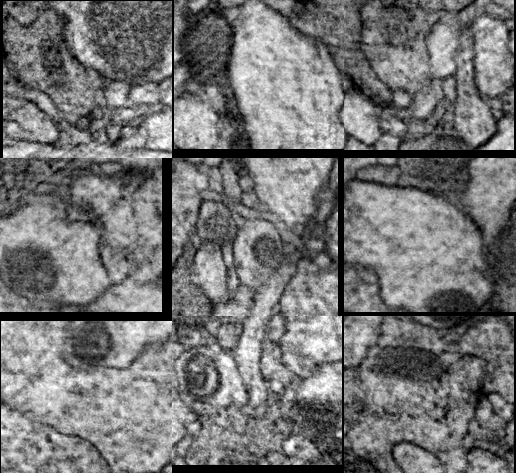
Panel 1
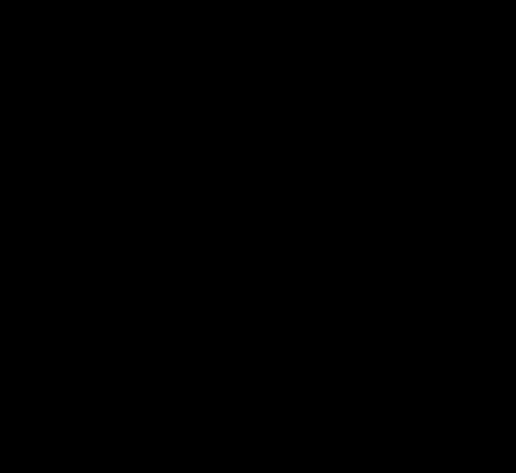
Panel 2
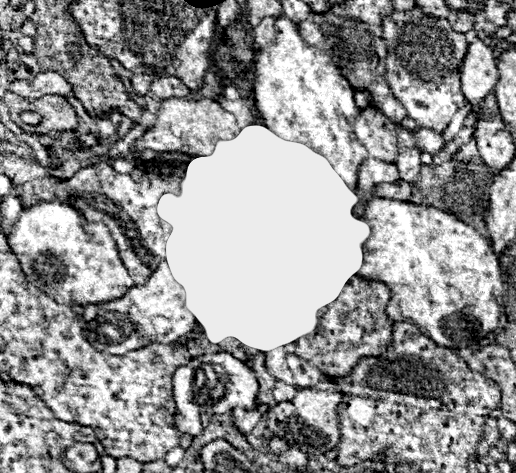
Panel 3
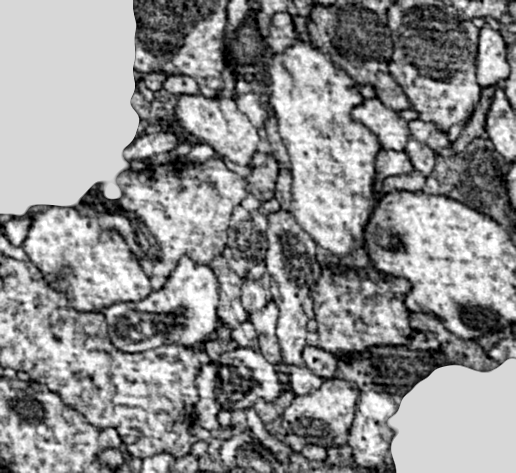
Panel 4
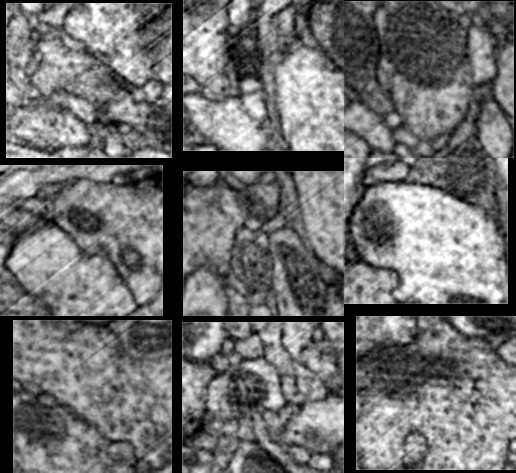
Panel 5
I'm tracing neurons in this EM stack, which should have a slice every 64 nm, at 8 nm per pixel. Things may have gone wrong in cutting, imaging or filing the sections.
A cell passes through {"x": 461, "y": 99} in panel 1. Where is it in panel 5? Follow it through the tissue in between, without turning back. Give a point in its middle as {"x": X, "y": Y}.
{"x": 496, "y": 133}

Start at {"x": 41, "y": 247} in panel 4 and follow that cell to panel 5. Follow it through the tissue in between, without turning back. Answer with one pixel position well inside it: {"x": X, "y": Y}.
{"x": 78, "y": 288}

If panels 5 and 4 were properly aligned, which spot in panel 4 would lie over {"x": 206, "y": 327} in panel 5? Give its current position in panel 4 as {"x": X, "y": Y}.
{"x": 202, "y": 314}

